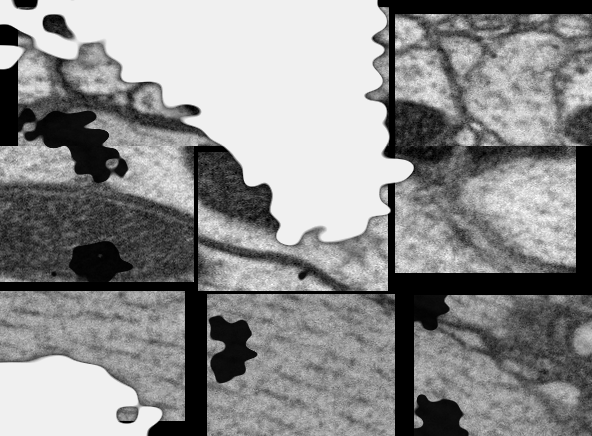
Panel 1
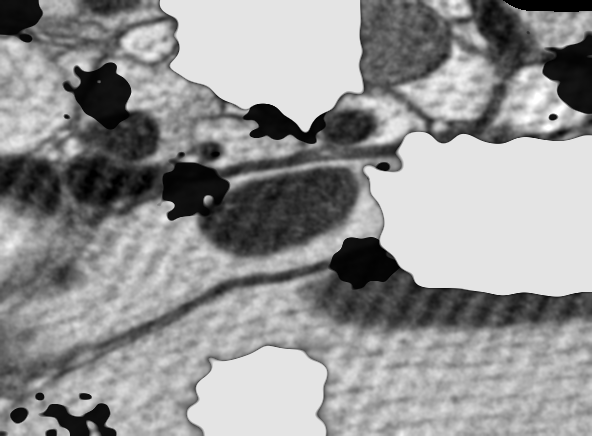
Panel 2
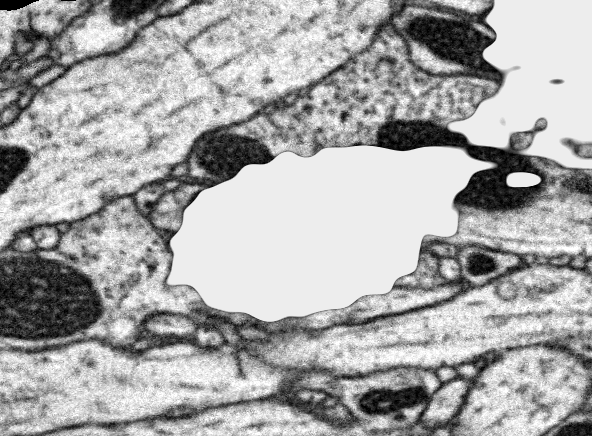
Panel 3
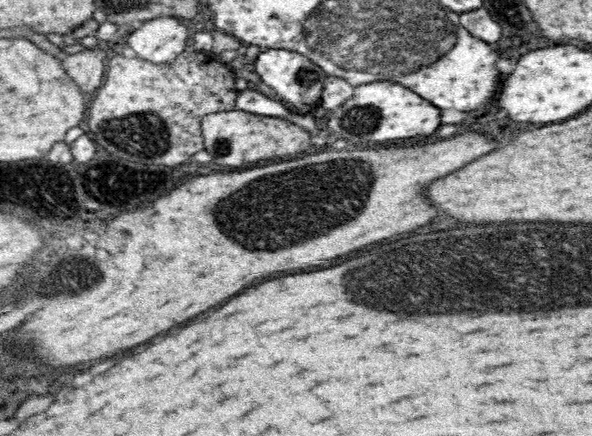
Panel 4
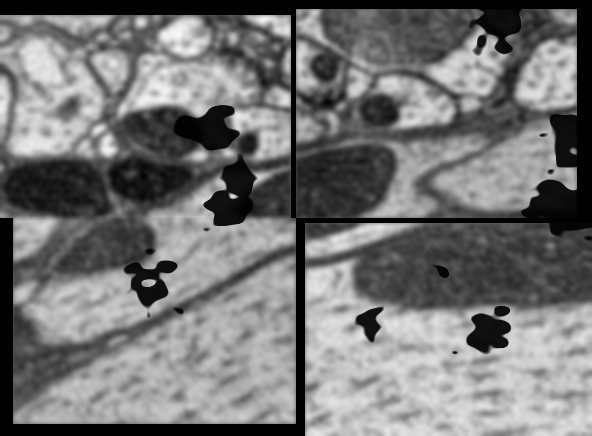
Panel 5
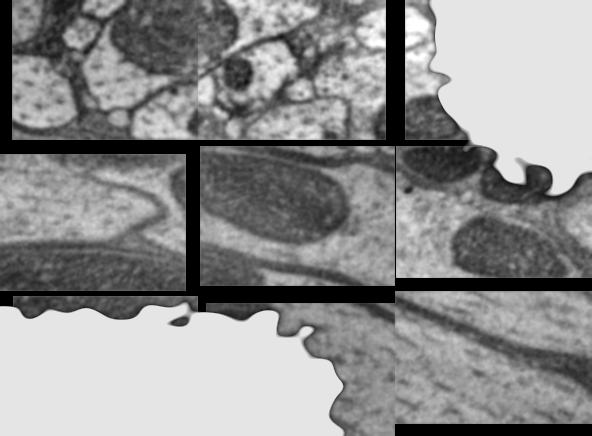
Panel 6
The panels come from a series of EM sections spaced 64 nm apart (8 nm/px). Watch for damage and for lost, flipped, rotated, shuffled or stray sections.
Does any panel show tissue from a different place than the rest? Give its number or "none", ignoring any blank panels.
3

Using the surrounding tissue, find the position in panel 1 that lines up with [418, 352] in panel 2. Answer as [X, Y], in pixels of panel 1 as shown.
[105, 305]

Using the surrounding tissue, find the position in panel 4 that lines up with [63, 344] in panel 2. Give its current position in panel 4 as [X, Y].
[107, 340]

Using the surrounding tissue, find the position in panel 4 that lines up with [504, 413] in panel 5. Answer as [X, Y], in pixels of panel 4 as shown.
[484, 425]

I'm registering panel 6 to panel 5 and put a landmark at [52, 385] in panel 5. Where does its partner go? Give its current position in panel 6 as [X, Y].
[564, 387]

